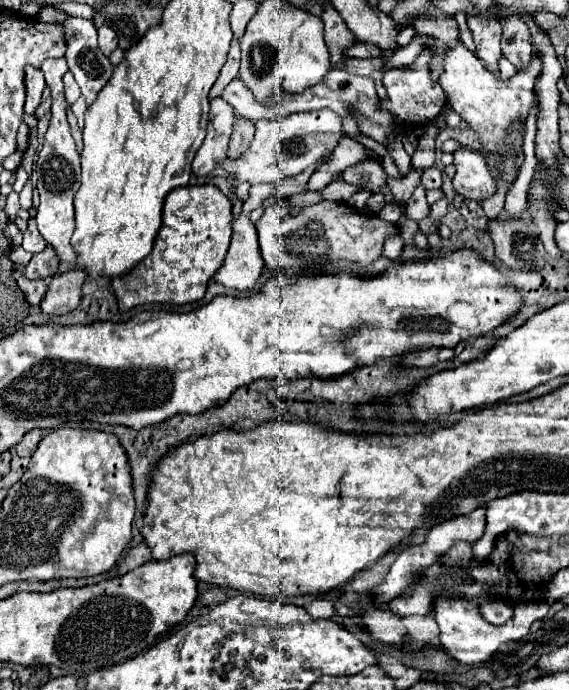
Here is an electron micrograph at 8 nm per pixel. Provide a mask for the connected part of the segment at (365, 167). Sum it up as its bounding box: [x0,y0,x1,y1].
[342,159,386,193]

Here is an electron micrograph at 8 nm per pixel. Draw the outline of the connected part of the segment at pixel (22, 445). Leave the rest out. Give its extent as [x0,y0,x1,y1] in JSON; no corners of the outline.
[16,429,42,457]

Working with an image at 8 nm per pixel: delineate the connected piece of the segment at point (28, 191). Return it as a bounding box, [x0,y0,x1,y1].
[19,181,33,210]

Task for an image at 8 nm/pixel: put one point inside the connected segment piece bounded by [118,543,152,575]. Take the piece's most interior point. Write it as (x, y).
(138, 555)

